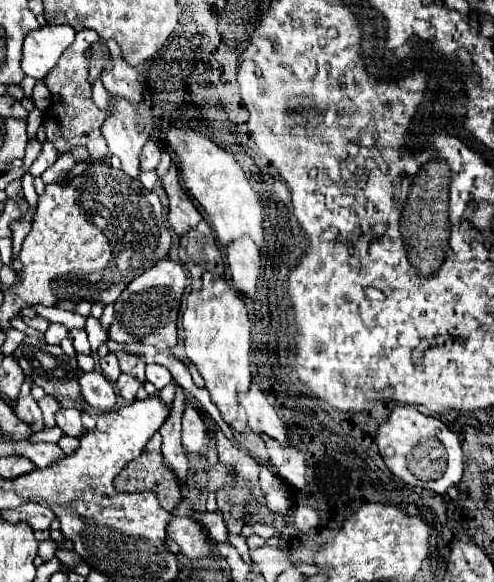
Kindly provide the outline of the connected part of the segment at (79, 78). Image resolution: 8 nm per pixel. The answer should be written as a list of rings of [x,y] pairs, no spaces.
[[[90,29],[76,33],[76,41],[62,53],[56,67],[52,67],[48,77],[44,79],[46,87],[52,93],[52,109],[44,113],[46,137],[54,143],[58,153],[66,153],[78,145],[88,147],[92,161],[100,161],[108,155],[108,145],[100,133],[100,127],[108,117],[108,113],[98,109],[92,101],[92,85],[88,81],[88,63],[86,63],[86,51],[90,49],[90,43],[96,41],[98,41],[98,33]]]

